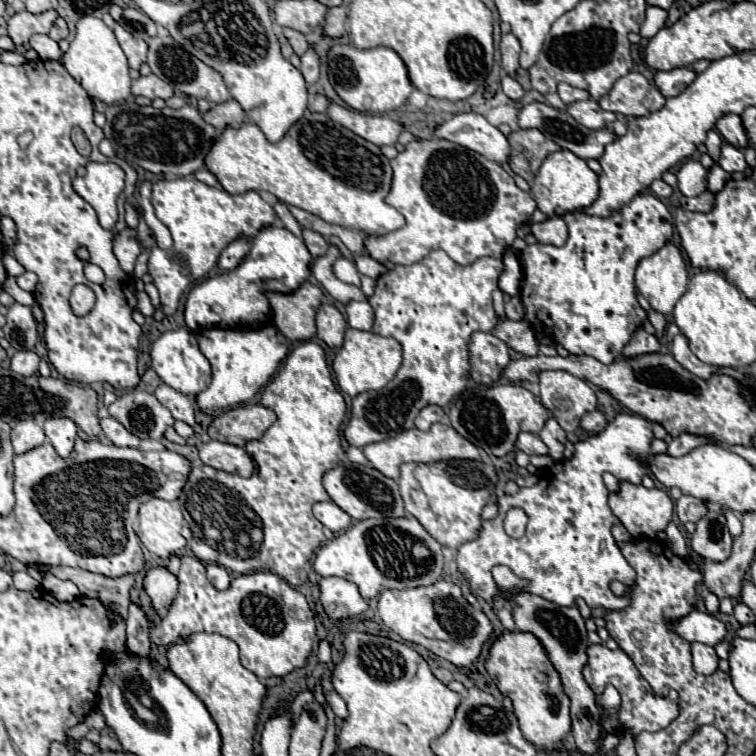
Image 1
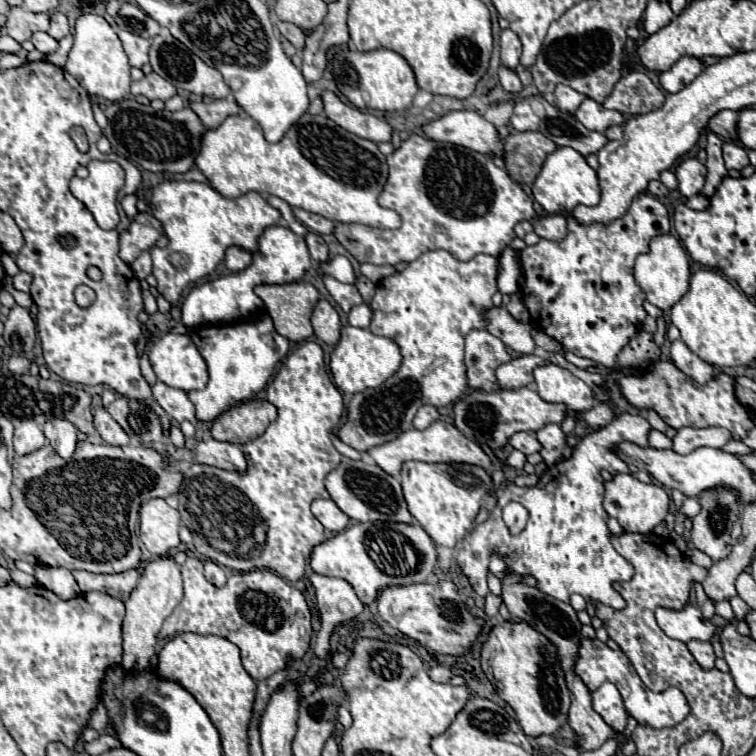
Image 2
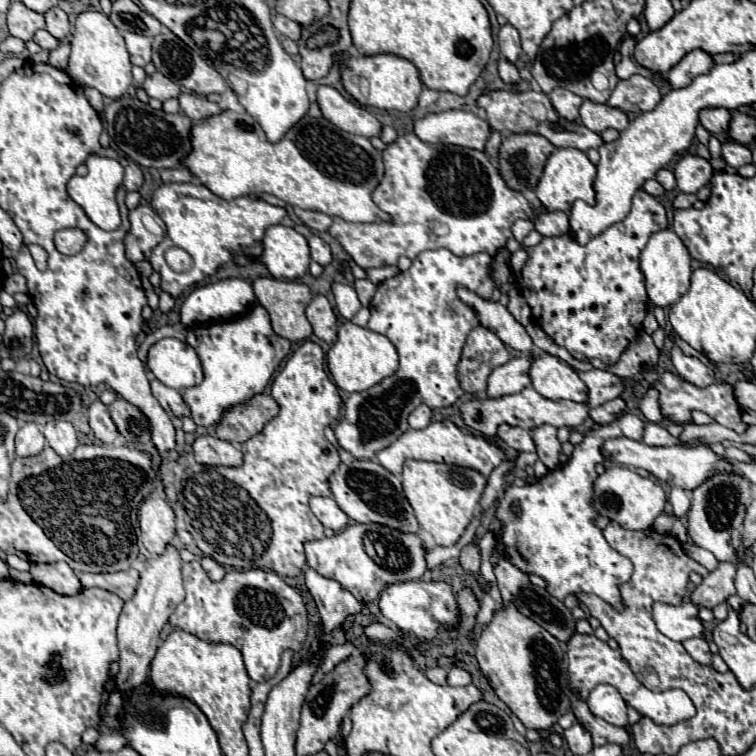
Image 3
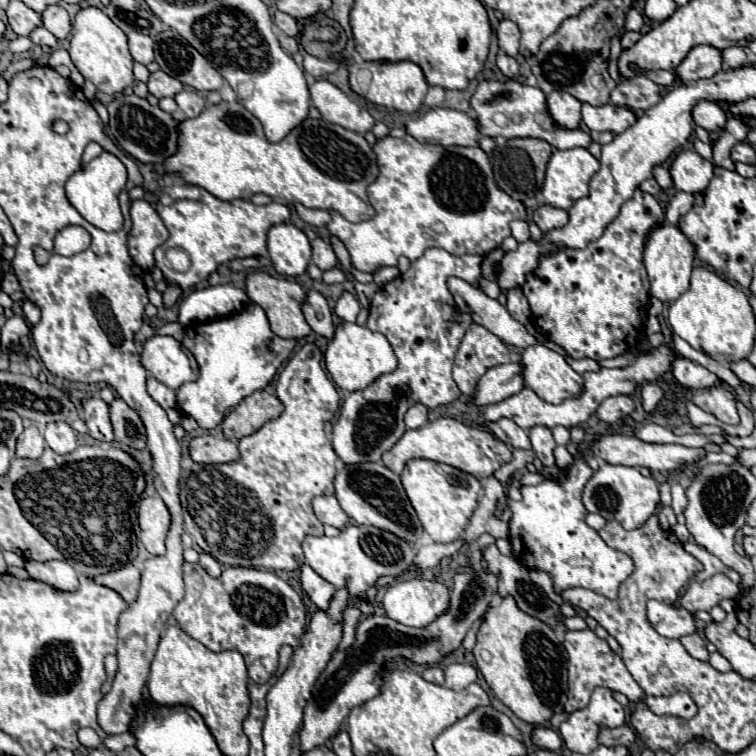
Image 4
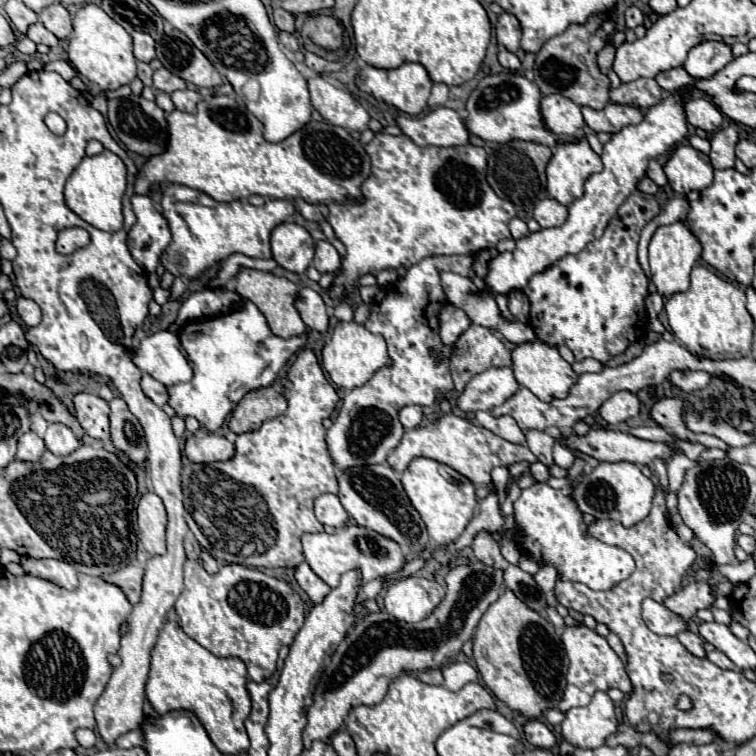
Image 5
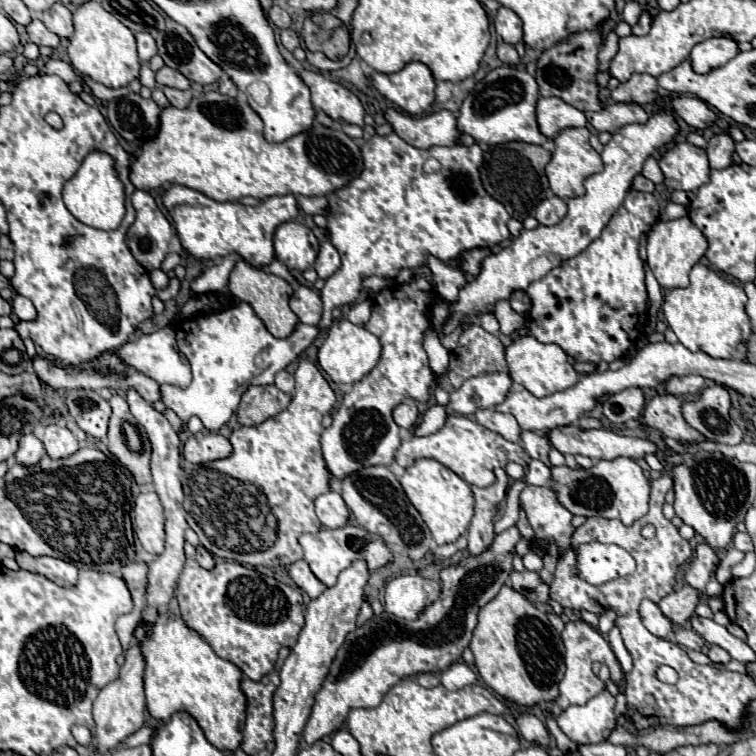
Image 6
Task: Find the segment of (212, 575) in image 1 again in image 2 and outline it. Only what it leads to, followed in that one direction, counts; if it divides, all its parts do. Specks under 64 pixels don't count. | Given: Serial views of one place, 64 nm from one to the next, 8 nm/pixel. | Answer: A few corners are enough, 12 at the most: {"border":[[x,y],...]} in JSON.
{"border":[[212,560],[204,562],[206,578],[216,584],[226,584],[226,570]]}

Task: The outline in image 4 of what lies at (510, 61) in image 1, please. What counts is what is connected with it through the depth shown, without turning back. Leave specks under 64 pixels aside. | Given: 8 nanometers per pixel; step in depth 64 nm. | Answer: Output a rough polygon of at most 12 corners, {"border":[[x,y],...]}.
{"border":[[500,20],[496,30],[500,48],[508,56],[518,54],[518,24]]}

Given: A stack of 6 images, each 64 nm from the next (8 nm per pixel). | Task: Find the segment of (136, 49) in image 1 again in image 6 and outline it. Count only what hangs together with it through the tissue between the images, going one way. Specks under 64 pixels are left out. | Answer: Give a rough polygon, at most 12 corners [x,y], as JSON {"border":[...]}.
{"border":[[136,32],[138,56],[144,62],[158,52],[148,32]]}

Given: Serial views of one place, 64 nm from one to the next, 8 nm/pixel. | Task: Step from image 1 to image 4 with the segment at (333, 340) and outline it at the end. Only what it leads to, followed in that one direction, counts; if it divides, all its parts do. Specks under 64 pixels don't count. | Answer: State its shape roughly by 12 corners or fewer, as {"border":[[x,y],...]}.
{"border":[[306,292],[306,322],[316,334],[332,338],[332,310],[320,292]]}

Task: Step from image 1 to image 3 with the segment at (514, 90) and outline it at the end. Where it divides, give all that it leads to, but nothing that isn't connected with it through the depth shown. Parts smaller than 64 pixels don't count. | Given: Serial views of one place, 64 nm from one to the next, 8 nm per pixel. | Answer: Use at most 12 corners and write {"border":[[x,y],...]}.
{"border":[[504,56],[498,60],[500,78],[506,84],[520,80],[516,66]]}

